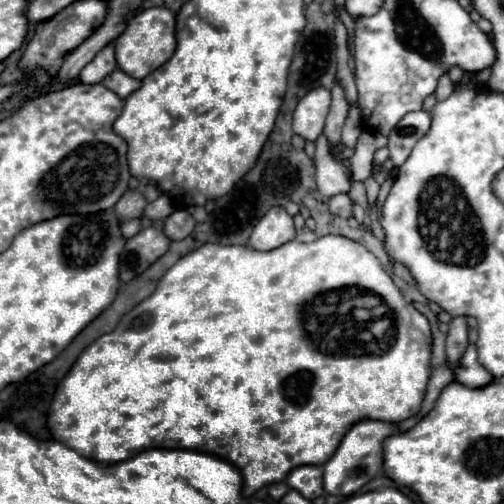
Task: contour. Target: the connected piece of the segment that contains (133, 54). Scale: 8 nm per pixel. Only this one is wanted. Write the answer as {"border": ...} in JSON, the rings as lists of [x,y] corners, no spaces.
{"border":[[[158,6],[158,8],[148,8],[148,10],[138,12],[128,22],[126,30],[114,40],[118,68],[136,80],[146,78],[152,70],[160,68],[172,56],[172,50],[176,50],[174,32],[176,32],[176,18],[168,8]]]}

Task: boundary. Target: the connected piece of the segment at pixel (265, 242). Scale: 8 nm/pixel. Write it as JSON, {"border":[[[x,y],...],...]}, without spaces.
{"border":[[[272,206],[262,220],[254,226],[254,232],[248,240],[248,246],[254,250],[274,250],[290,240],[294,240],[294,222],[292,216],[282,206]]]}

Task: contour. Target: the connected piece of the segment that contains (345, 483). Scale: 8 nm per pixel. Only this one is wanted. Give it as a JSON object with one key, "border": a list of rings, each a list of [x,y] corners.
{"border":[[[362,420],[348,430],[342,438],[334,456],[322,466],[324,472],[324,490],[334,496],[356,494],[366,482],[382,472],[382,440],[394,432],[400,432],[394,424],[378,420]]]}

